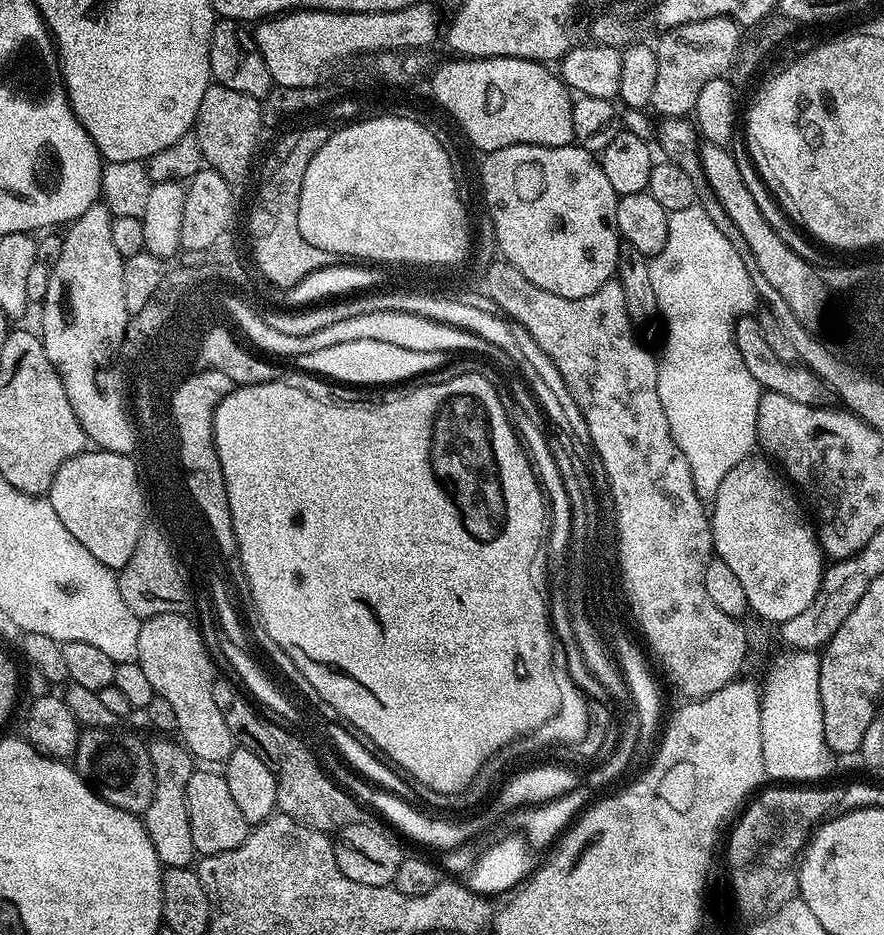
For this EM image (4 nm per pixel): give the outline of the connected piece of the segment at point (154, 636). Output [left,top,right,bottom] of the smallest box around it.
[136,612,236,763]

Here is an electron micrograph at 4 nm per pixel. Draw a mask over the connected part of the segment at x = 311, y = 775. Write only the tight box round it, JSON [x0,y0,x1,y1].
[275,732,369,834]

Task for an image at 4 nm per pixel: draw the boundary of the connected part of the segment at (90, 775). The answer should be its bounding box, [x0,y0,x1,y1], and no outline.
[74,727,154,814]

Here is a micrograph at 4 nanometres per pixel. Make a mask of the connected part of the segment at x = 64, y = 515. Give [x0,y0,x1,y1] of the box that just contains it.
[46,450,142,570]

